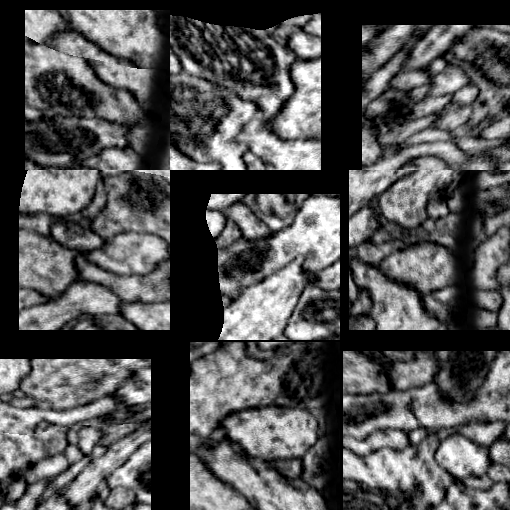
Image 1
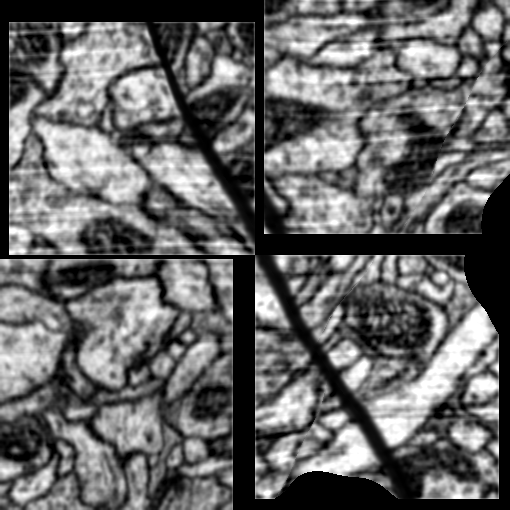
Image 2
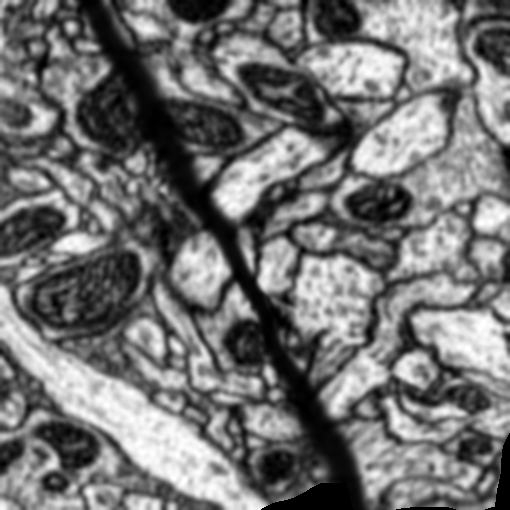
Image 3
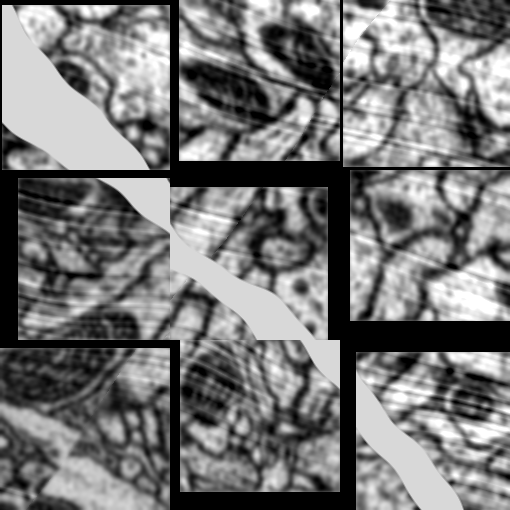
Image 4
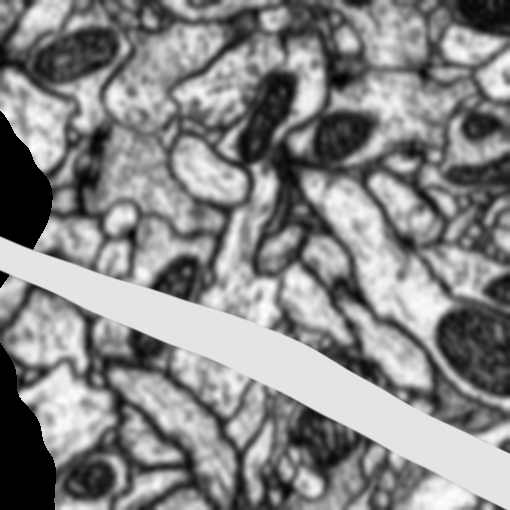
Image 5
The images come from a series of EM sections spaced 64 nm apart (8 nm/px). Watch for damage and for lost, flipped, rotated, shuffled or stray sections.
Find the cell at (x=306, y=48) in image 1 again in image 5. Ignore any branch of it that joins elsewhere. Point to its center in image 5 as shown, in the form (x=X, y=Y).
(x=128, y=0)

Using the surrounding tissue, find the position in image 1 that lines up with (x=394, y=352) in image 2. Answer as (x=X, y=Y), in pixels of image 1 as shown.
(x=495, y=87)

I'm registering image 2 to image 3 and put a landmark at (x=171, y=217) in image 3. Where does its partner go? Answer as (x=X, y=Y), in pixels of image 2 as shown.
(x=305, y=295)

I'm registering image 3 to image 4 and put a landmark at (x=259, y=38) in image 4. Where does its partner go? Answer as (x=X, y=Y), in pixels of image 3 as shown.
(x=247, y=83)

